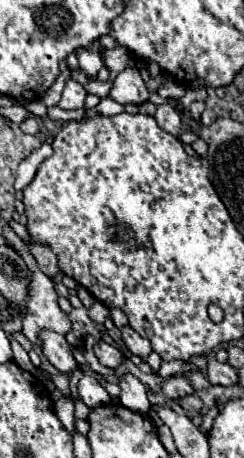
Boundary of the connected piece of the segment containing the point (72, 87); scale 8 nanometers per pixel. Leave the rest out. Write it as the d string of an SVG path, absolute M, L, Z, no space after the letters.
M68 79L66 81L66 87L62 91L62 101L60 101L58 107L60 109L66 109L66 111L80 109L84 105L84 99L86 99L86 89L78 81Z

